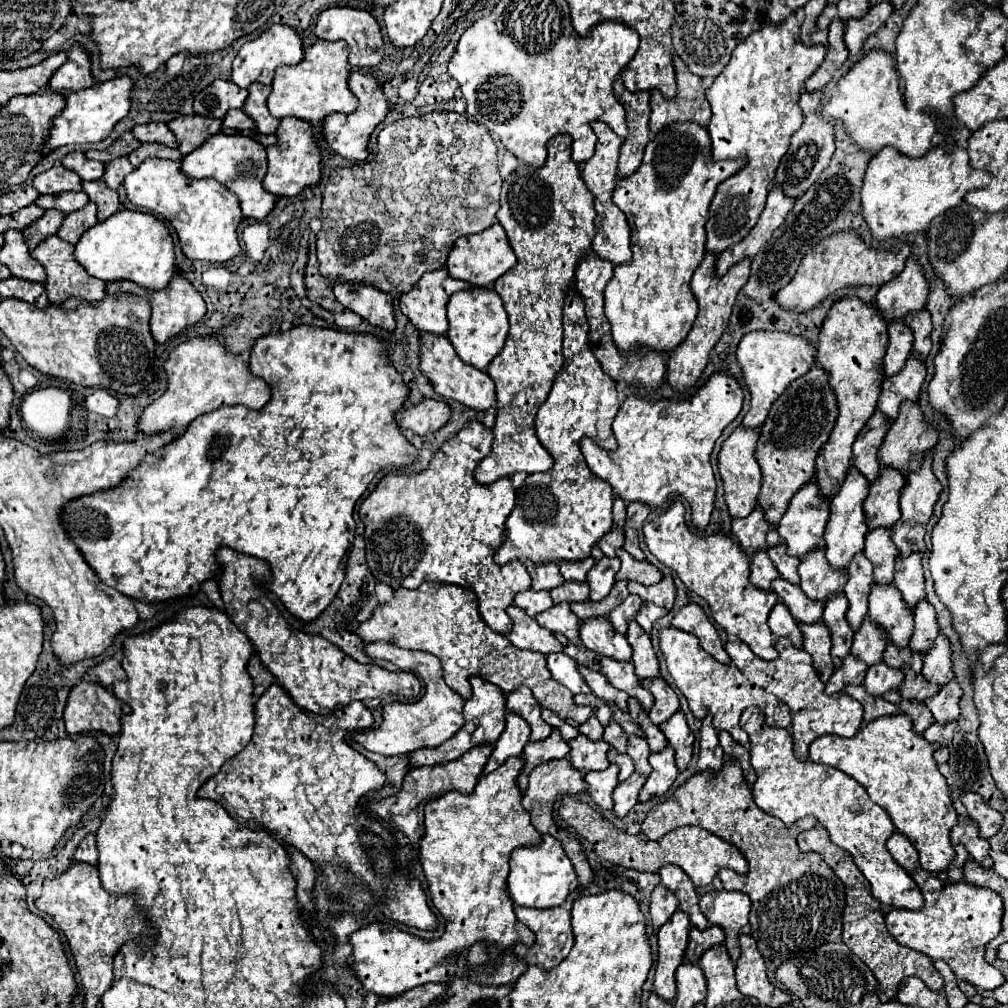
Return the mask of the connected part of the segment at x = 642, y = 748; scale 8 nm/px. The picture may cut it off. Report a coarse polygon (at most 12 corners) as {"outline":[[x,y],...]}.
{"outline":[[629,737],[627,755],[637,773],[651,773],[649,745],[643,737]]}

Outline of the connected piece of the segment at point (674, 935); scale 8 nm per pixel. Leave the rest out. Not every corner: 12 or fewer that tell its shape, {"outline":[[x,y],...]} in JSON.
{"outline":[[675,911],[657,933],[653,991],[675,999],[675,971],[683,963],[689,919]]}

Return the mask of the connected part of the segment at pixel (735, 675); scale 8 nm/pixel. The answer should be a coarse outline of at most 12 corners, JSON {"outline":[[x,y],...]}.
{"outline":[[661,629],[659,647],[693,715],[749,743],[747,707],[789,727],[783,701],[715,661],[695,635]]}

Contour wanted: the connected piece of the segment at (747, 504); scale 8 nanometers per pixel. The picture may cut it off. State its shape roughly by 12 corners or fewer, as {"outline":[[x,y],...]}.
{"outline":[[737,427],[719,451],[731,517],[757,507],[759,429]]}

